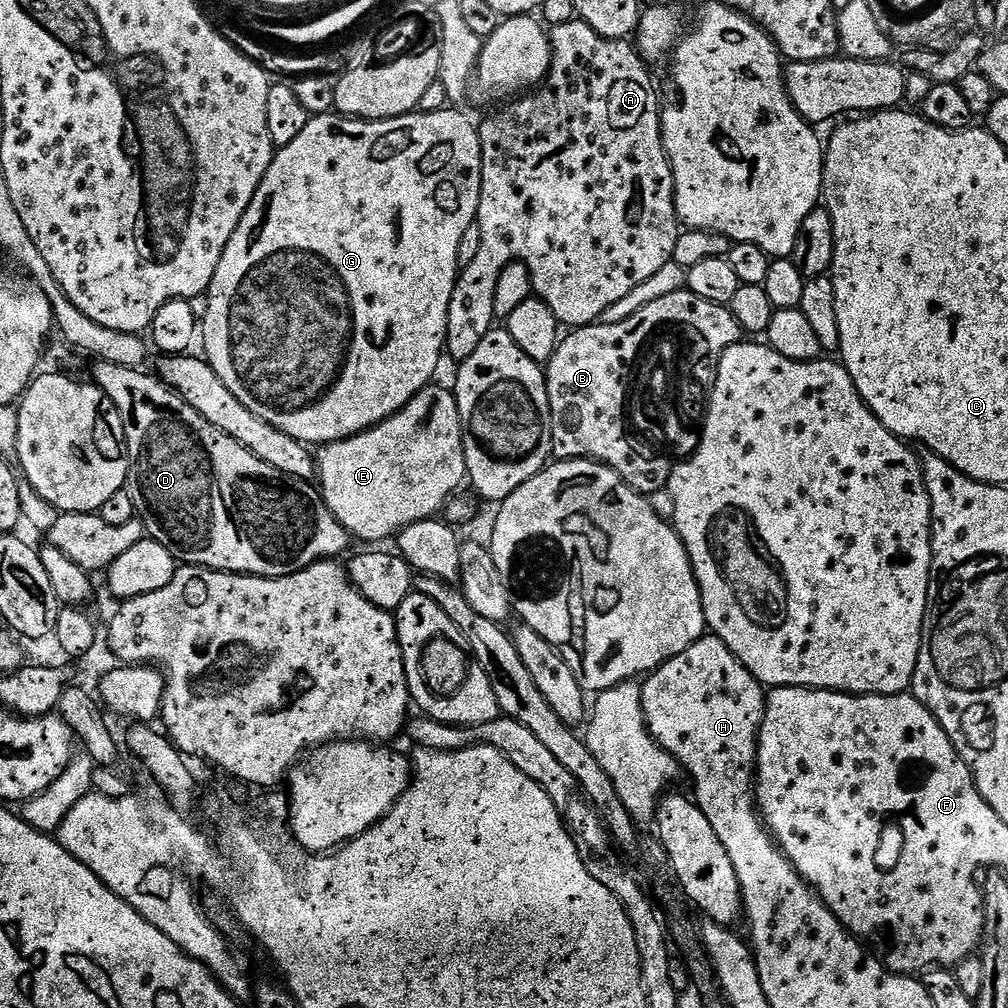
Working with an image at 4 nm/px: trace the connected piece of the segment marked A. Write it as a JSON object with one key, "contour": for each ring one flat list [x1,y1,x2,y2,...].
{"contour":[[579,18,566,22,562,26,551,26,552,65,548,68,546,85,537,87,519,98,513,99,501,112,479,121,480,149,482,150,482,190,478,202,476,225,482,234,482,246,470,266,461,268,454,286,454,294,450,294,450,310,448,311,448,329,444,346,447,355,453,356,456,362,470,358,478,342,486,338,486,334,494,327,494,286,498,286,498,274,508,264,522,263,530,270,532,291,550,310,554,310,554,318,562,326,569,329,585,328,588,324,599,321,602,313,614,302,622,302,634,286,642,286,646,278,651,278,662,270,662,266,673,263,674,246,678,242,682,225,676,219,676,191,672,177,672,163,664,152,664,139,660,133,660,117,662,103,656,97,656,88,652,85,652,76,648,73,649,65,640,55,635,43,628,40,611,40,598,30,594,30,586,21]]}

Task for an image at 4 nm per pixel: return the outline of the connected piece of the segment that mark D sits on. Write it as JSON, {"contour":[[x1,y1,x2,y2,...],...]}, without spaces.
{"contour":[[101,360,99,362,93,363,92,368,92,376,91,379,94,383,99,386,99,388,104,391,110,398,110,402,114,402,114,406,118,410,118,414,122,418,122,426,124,427,124,442,128,446,128,483,126,485,126,490,129,494,132,495,132,501,134,502,134,506,136,507,136,514,139,520,144,524,145,533,151,539,156,540,162,546,166,546,166,550,170,550,170,554,174,557,177,562,184,566,191,566,194,568,209,568,210,570,214,570,215,572,239,572,242,576,265,576,266,578,282,578,283,576,289,576,290,574,294,574,295,572,301,572,302,570,306,570,309,568,311,564,316,564,319,560,330,560,333,558,340,558,340,555,343,554,344,551,348,548,348,540,350,541,350,533,341,526,340,523,336,521,334,518,334,514,330,511,330,509,326,506,326,502,324,501,323,495,317,487,315,483,309,482,307,480,300,480,298,477,287,476,280,470,276,470,274,466,270,466,269,462,264,462,262,459,255,456,254,453,250,451,246,446,242,444,242,442,236,441,234,438,230,436,230,434,224,433,218,427,211,425,210,422,206,420,196,410,193,406,188,405,186,401,184,401,183,397,179,395,173,388,169,388,167,384,164,383,161,379,157,378,155,375,147,376,147,371,138,369,138,368,123,368,122,366,114,366,110,362,106,362,105,360]]}

